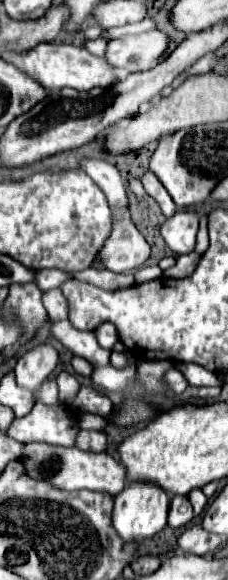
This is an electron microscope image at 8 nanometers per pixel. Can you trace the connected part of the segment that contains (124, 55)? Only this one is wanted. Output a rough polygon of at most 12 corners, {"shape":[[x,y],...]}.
{"shape":[[159,31],[107,41],[105,59],[127,71],[159,63],[169,37]]}

